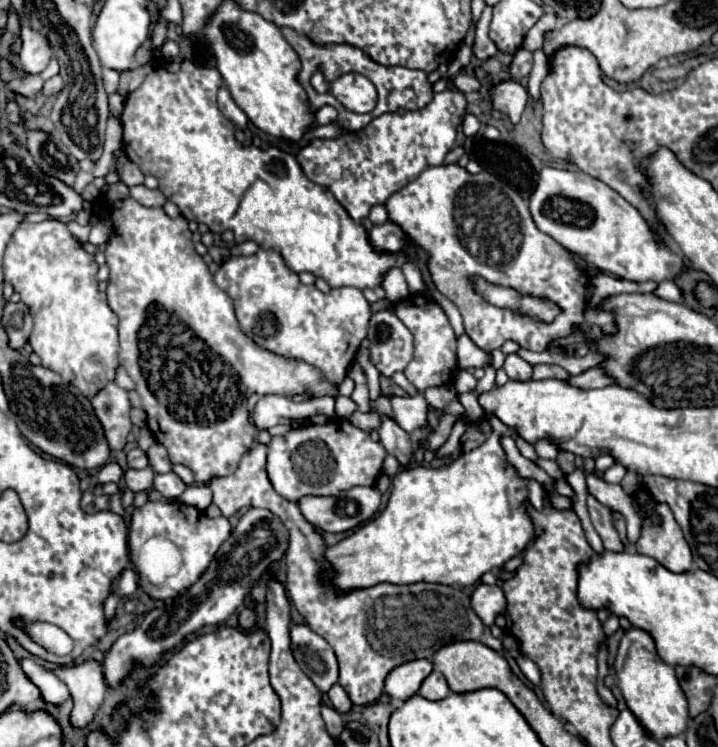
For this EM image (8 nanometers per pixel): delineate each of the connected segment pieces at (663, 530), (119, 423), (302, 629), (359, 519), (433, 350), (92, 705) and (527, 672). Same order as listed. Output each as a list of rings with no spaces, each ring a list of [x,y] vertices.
[[[659,503],[657,513],[663,517],[663,523],[659,527],[651,527],[647,519],[643,521],[637,551],[657,559],[669,571],[689,571],[693,565],[691,551],[687,547],[687,541],[683,539],[681,527],[673,517],[673,511],[667,507],[667,503]]]
[[[111,381],[91,399],[91,405],[95,409],[97,419],[101,421],[109,449],[121,451],[133,427],[133,423],[129,421],[131,403],[127,391],[121,389],[115,381]]]
[[[307,625],[291,627],[291,649],[303,673],[321,693],[327,693],[339,681],[339,665],[327,641],[315,635]]]
[[[353,487],[349,491],[341,491],[337,497],[301,497],[297,501],[301,515],[305,517],[305,521],[309,521],[315,529],[319,531],[327,531],[327,533],[343,533],[349,531],[365,521],[369,521],[379,505],[381,505],[381,493],[375,487]]]
[[[411,295],[411,297],[395,303],[391,307],[391,311],[413,333],[415,353],[403,371],[405,377],[417,387],[417,391],[421,395],[429,387],[441,387],[441,385],[451,383],[451,377],[455,377],[455,371],[457,371],[457,337],[449,325],[445,311],[435,301],[429,301],[423,295]]]
[[[87,659],[73,667],[55,667],[49,671],[55,673],[71,691],[71,697],[75,701],[71,721],[79,727],[85,727],[103,703],[103,695],[107,689],[103,663]]]
[[[525,655],[517,657],[517,665],[519,665],[519,669],[523,671],[523,675],[525,675],[533,685],[539,685],[539,681],[541,681],[539,667],[537,667],[529,657],[525,657]]]

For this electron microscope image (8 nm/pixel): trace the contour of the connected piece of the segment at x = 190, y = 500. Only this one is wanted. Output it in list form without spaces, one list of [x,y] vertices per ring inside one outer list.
[[[189,485],[185,489],[185,493],[181,495],[181,501],[197,507],[199,511],[205,511],[211,505],[213,495],[211,495],[211,489],[207,485]]]

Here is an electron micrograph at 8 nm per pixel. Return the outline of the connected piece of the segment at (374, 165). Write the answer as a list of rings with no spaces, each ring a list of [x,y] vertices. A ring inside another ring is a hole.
[[[445,89],[423,109],[407,111],[403,115],[383,113],[357,133],[343,133],[335,139],[313,139],[299,151],[296,159],[313,183],[327,187],[347,213],[359,221],[369,215],[373,205],[383,205],[425,167],[441,165],[445,161],[445,155],[455,143],[465,105],[467,101],[461,91]]]

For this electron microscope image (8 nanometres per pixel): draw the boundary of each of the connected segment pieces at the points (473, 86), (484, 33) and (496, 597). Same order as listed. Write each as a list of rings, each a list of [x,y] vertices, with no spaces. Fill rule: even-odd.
[[[463,73],[463,75],[457,75],[457,77],[455,77],[455,87],[461,89],[463,93],[469,93],[469,91],[479,91],[481,83],[479,83],[477,77]]]
[[[485,7],[483,9],[483,15],[477,23],[477,31],[475,31],[475,45],[473,45],[473,53],[479,57],[479,59],[489,59],[493,57],[499,49],[497,45],[489,39],[489,23],[491,23],[491,7]]]
[[[477,585],[471,595],[471,609],[481,617],[481,621],[489,627],[495,623],[499,613],[505,613],[505,595],[499,585]]]

